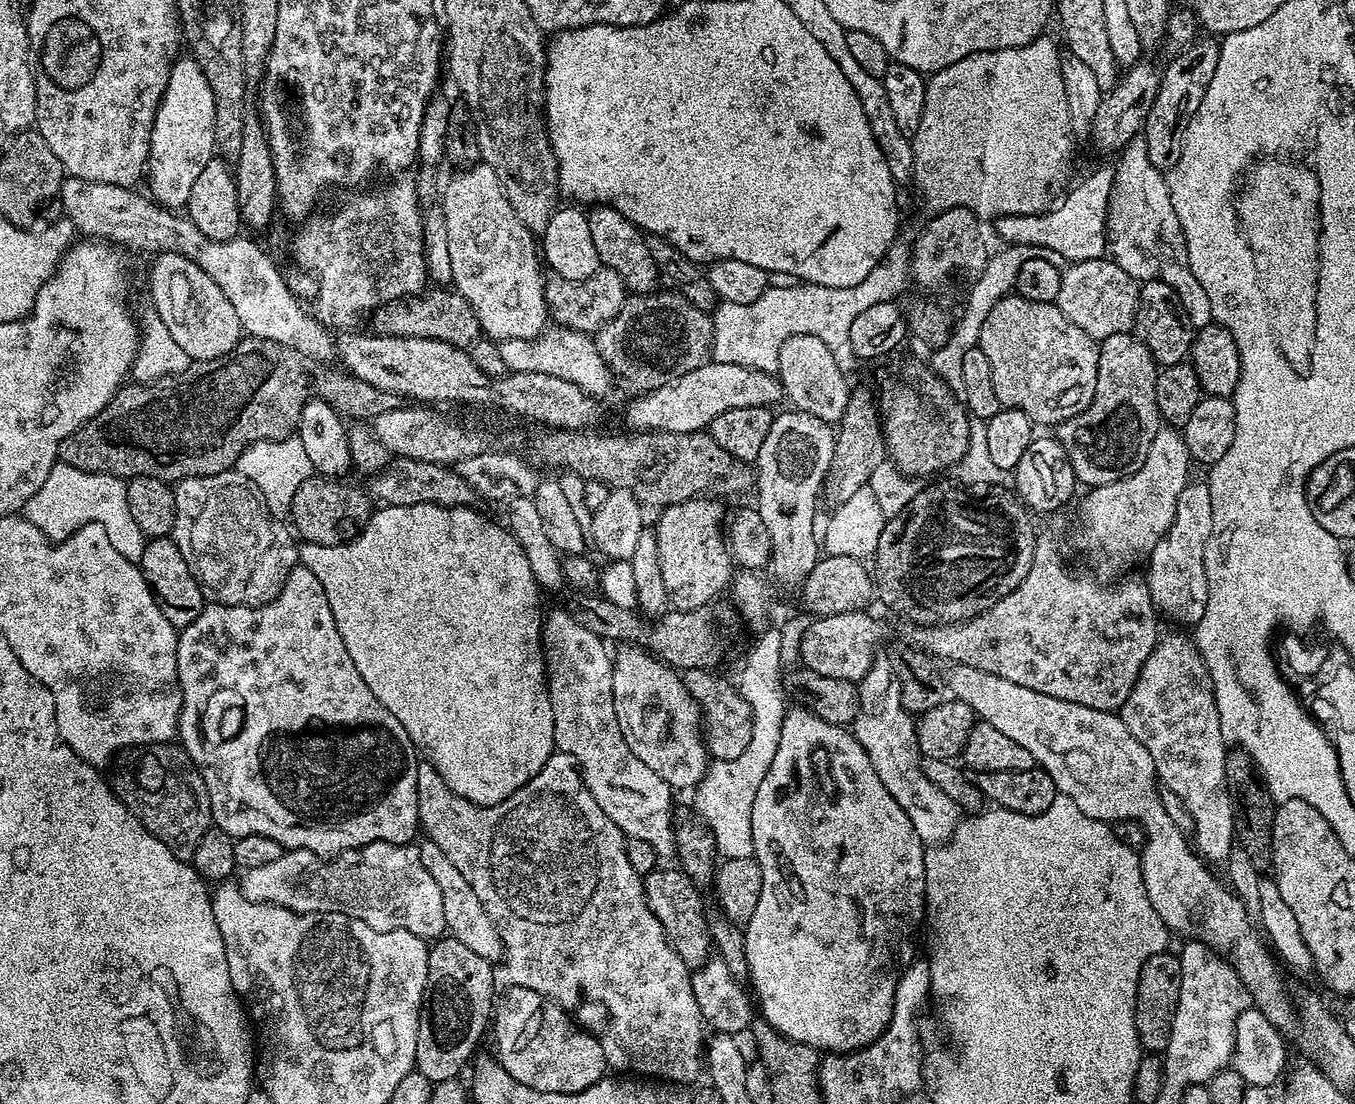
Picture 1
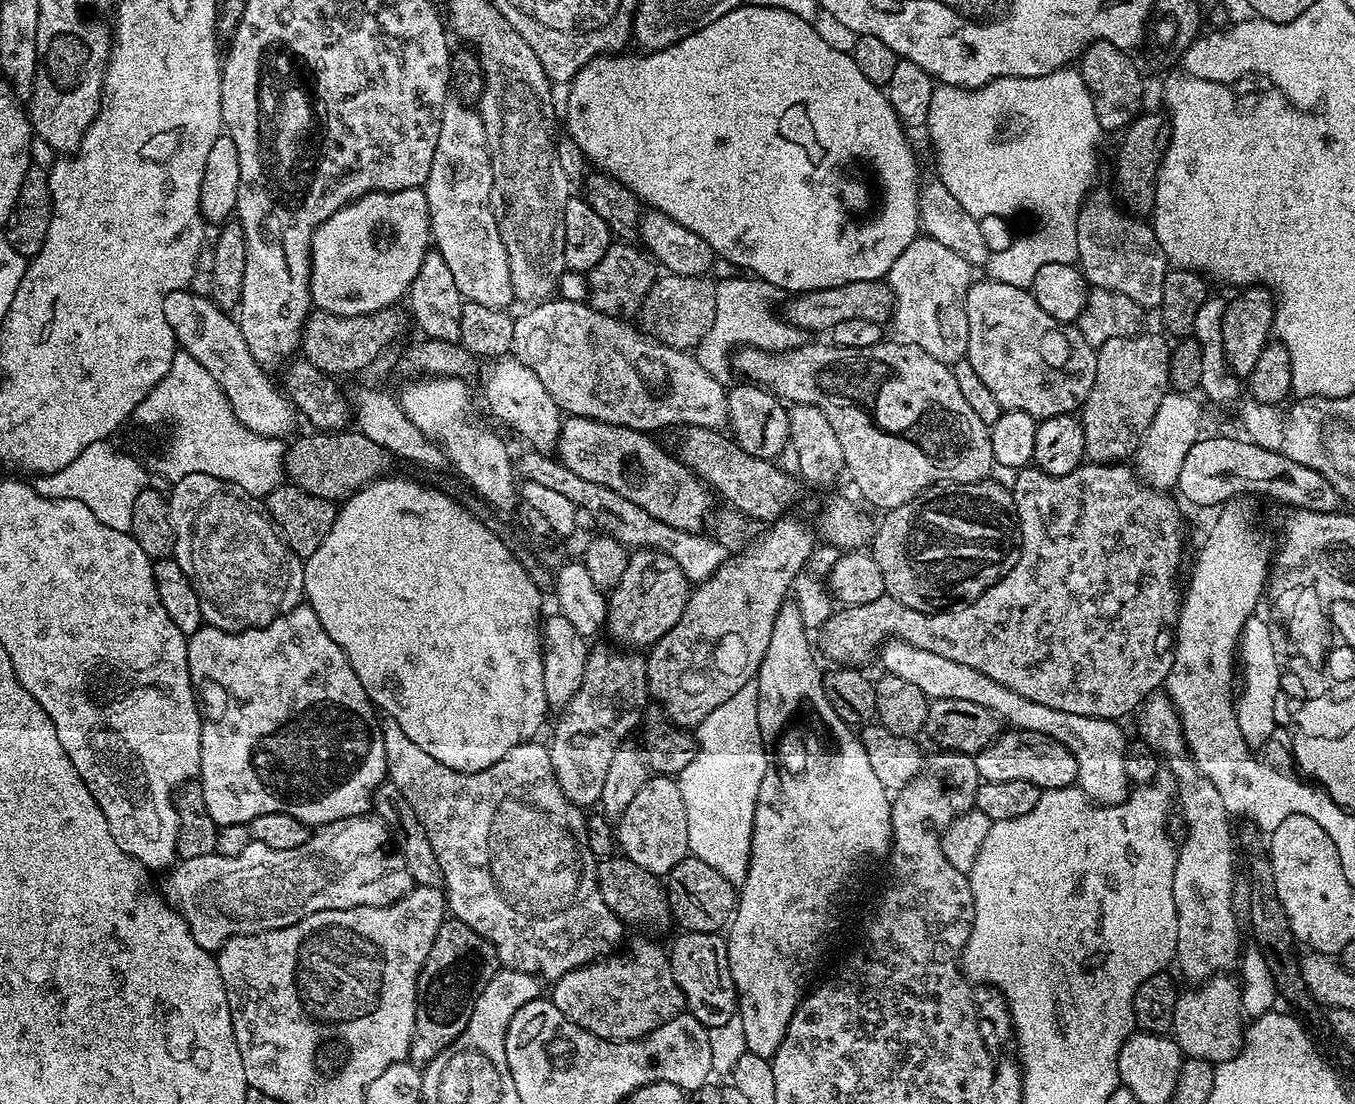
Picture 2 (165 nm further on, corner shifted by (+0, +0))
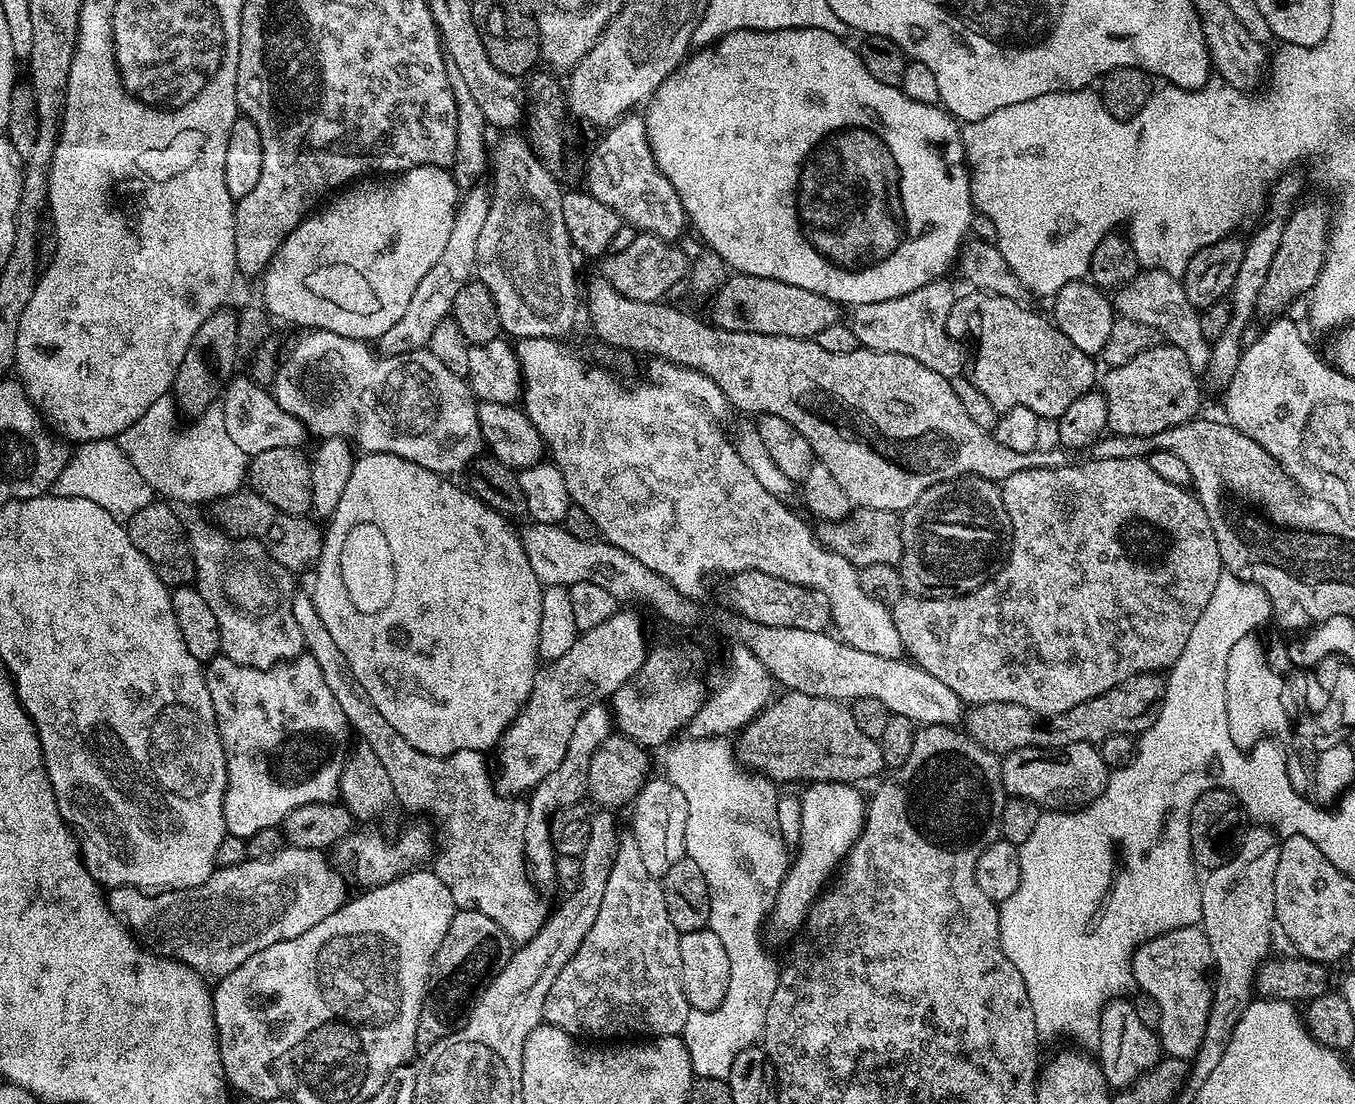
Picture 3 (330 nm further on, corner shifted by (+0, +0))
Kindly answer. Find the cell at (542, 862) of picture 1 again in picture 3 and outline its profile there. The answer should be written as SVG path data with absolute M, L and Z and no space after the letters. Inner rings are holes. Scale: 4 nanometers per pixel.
M293 595L292 613L304 635L304 647L322 669L322 678L326 678L326 686L330 686L334 698L338 698L338 706L342 706L351 731L357 732L360 735L357 737L374 750L386 774L390 774L396 800L412 812L429 812L440 827L434 871L446 882L457 909L474 910L486 914L486 918L494 918L513 945L519 946L534 938L550 912L547 907L544 909L541 893L529 879L525 864L523 831L527 824L527 803L497 792L483 752L458 750L449 756L431 756L414 750L414 746L378 714L376 702L362 690L360 677L350 670L346 654L338 650L334 638L330 638L330 630L326 630L326 622L318 618L311 595Z

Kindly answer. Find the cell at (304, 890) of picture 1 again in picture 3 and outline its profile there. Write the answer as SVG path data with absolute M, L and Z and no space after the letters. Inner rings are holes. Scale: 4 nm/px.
M285 846L272 856L245 858L239 864L217 867L212 876L196 888L160 890L155 895L139 888L112 888L107 893L106 903L113 912L122 914L123 923L145 945L151 946L161 956L180 960L199 976L215 982L238 970L238 966L242 966L246 958L258 954L258 950L266 950L266 946L274 946L274 942L306 934L310 926L322 922L322 918L330 918L334 910L343 906L350 896L344 885L345 877L337 871L333 861L324 856L327 855L319 848Z

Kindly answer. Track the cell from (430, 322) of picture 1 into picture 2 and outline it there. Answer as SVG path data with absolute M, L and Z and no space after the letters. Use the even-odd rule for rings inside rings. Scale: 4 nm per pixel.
M403 307L383 308L361 316L339 316L313 311L304 323L300 338L303 359L308 360L327 376L341 378L351 372L363 373L378 354L384 352L410 326L410 316ZM403 310L404 312L403 312Z

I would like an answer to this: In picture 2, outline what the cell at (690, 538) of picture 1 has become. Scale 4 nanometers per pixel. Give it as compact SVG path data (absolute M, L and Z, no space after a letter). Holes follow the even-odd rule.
M655 550L633 551L626 570L622 570L622 578L618 578L616 587L607 597L606 628L612 631L614 639L624 644L651 646L674 626L674 622L678 622L678 618L682 618L689 591L690 581L684 577L674 558Z

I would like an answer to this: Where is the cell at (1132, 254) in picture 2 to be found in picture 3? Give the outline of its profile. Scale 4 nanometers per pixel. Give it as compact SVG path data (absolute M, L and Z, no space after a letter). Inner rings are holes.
M1161 268L1137 271L1131 284L1115 289L1114 308L1119 315L1120 312L1124 315L1121 317L1125 321L1161 332L1164 335L1161 337L1167 343L1182 350L1182 354L1186 354L1193 372L1200 374L1208 368L1212 349L1209 340L1203 336L1200 325L1201 313L1190 302L1190 298L1186 298L1186 290L1177 277L1169 272L1163 272Z

